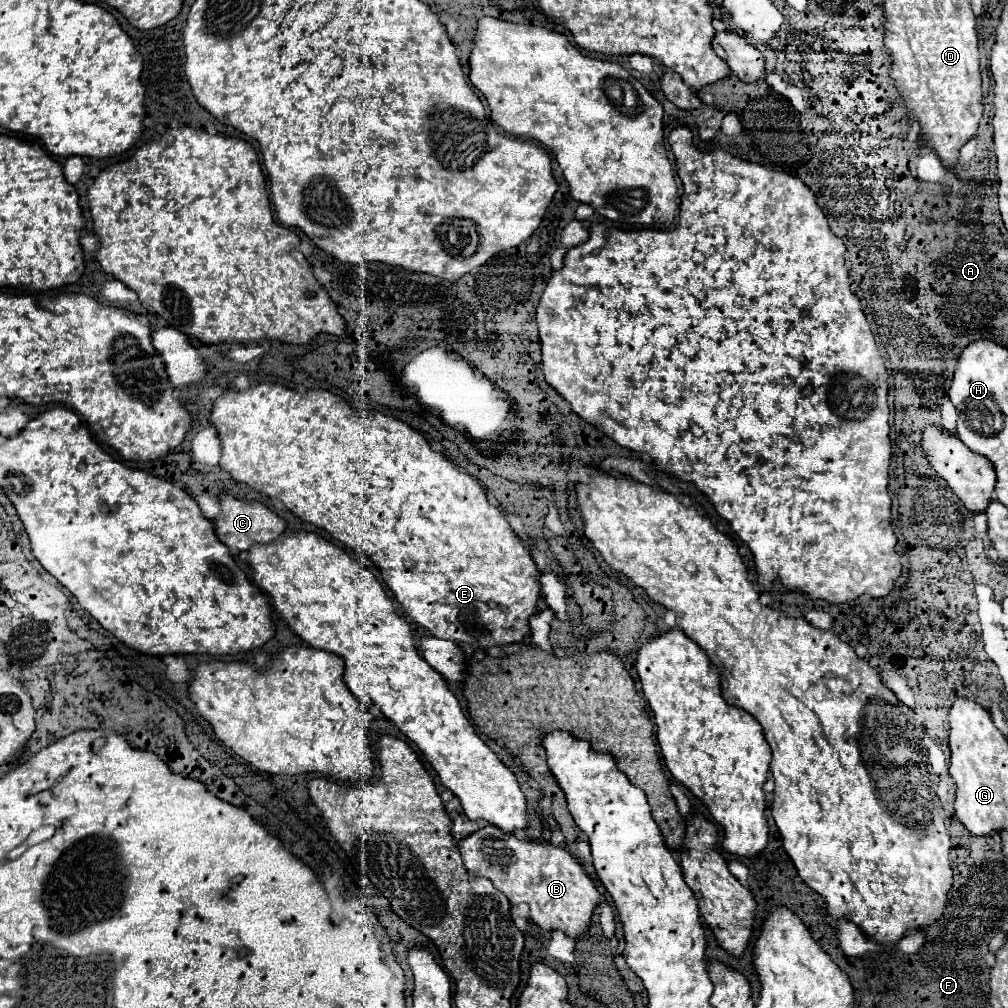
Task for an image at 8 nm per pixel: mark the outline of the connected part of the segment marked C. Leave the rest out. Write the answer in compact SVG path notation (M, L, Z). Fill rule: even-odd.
M224 493L220 497L220 505L222 505L222 517L218 521L214 521L214 529L216 529L218 539L230 549L248 551L256 543L264 543L266 545L266 543L276 541L286 531L286 521L280 519L274 511L270 511L268 507L264 507L258 501L234 499L232 495Z

